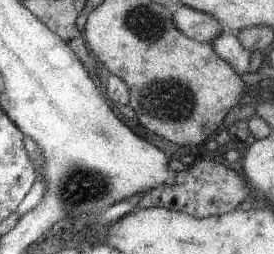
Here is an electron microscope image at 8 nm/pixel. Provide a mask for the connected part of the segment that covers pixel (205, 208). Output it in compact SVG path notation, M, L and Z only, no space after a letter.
M201 160L187 166L188 170L184 172L176 171L175 182L172 185L158 185L147 190L138 199L136 208L164 207L192 215L197 219L234 210L242 200L245 200L244 178L232 168L228 168L226 162L221 163L223 164L212 160Z

